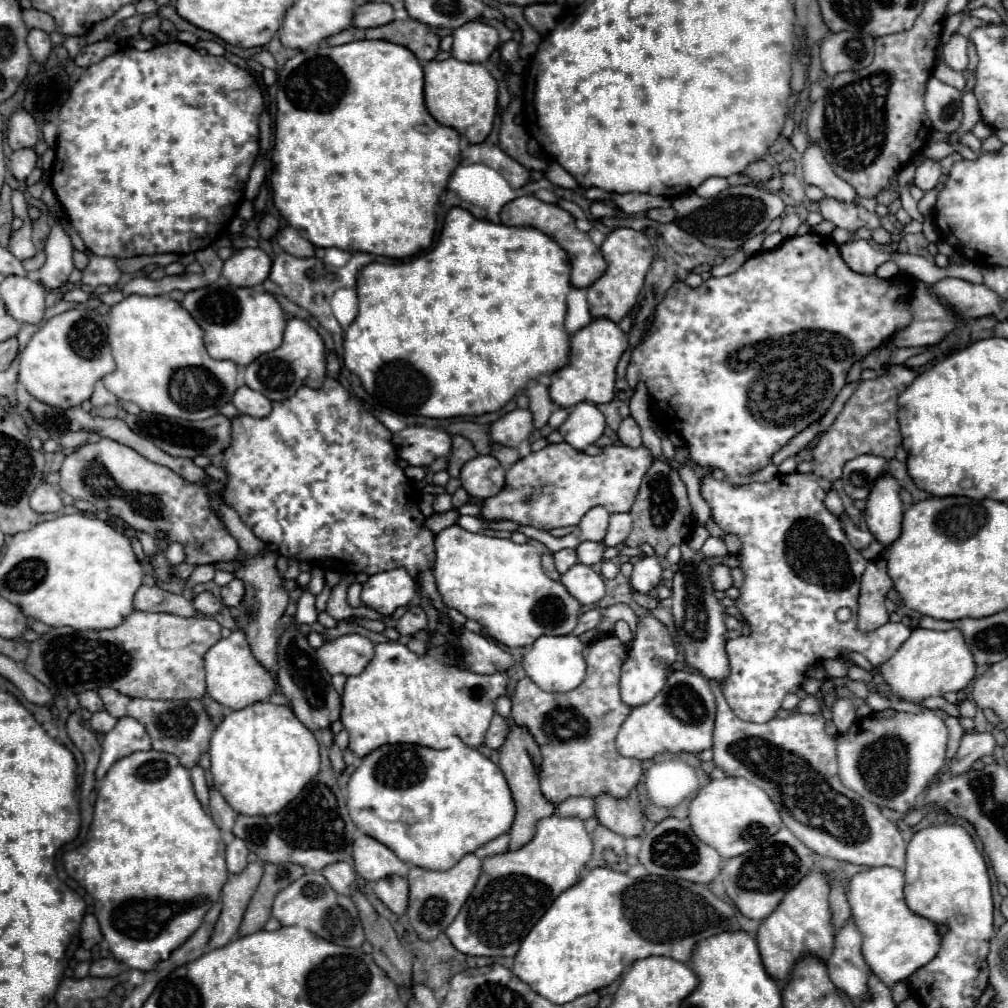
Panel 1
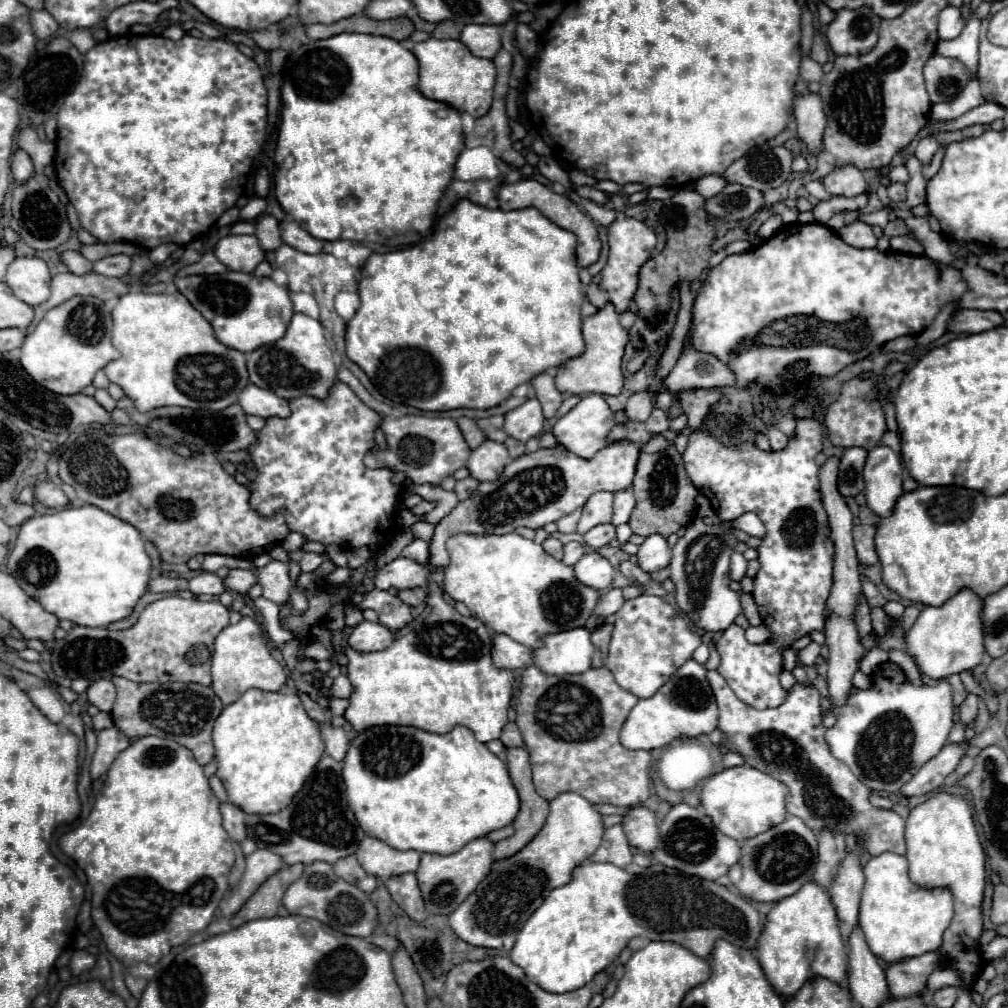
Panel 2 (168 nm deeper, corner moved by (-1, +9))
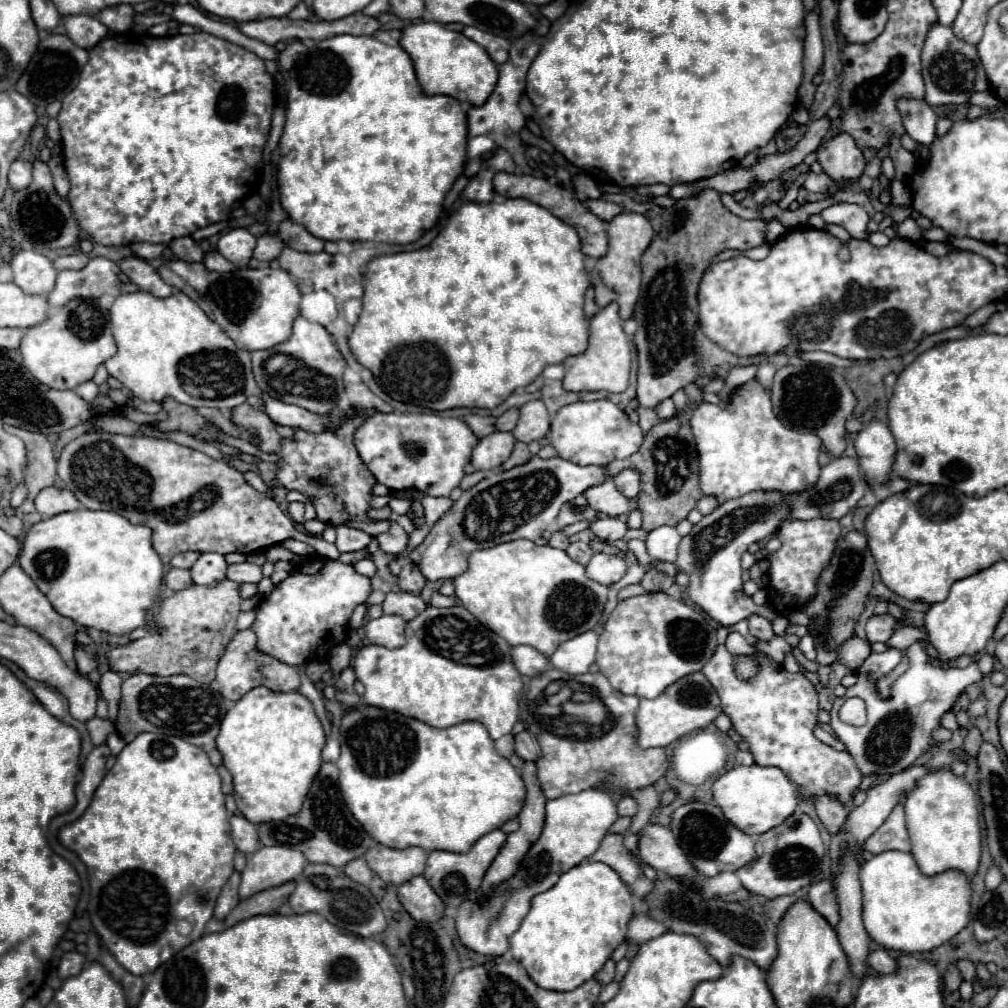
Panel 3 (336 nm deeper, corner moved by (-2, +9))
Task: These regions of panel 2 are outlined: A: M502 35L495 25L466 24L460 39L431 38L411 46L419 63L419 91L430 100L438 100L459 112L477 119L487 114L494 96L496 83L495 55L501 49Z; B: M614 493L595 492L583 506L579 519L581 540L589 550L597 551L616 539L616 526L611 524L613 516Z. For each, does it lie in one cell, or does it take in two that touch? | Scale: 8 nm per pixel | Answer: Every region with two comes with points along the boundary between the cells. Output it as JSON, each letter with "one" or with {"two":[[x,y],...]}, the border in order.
{"A":{"two":[[460,38],[460,41],[474,55],[491,60]]},"B":{"two":[[609,523],[599,523],[581,536]]}}

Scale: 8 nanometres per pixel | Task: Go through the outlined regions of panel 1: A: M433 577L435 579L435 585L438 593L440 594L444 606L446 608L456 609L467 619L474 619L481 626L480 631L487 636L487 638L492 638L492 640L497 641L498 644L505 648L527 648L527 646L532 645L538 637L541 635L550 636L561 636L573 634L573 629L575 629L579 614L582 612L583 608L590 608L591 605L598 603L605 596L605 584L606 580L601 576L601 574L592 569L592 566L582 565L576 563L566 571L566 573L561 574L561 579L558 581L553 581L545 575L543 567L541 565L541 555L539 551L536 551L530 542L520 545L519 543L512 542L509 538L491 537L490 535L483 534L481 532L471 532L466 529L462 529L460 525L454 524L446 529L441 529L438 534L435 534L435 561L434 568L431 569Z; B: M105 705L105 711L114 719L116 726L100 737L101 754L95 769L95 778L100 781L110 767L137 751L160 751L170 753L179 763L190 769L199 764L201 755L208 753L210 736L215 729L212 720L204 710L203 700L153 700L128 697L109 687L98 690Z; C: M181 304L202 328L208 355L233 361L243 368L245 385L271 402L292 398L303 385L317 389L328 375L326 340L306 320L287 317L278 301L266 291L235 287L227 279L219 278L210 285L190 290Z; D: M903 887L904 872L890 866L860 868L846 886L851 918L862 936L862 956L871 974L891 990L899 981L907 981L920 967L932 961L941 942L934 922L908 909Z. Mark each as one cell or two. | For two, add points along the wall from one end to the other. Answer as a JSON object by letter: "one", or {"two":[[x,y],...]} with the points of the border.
{"A":{"two":[[559,579],[565,589],[583,607]]},"B":{"two":[[117,719],[126,715],[139,720],[145,727],[151,747]]},"C":{"two":[[287,317],[281,343],[269,352],[262,353],[243,368]]},"D":"one"}

